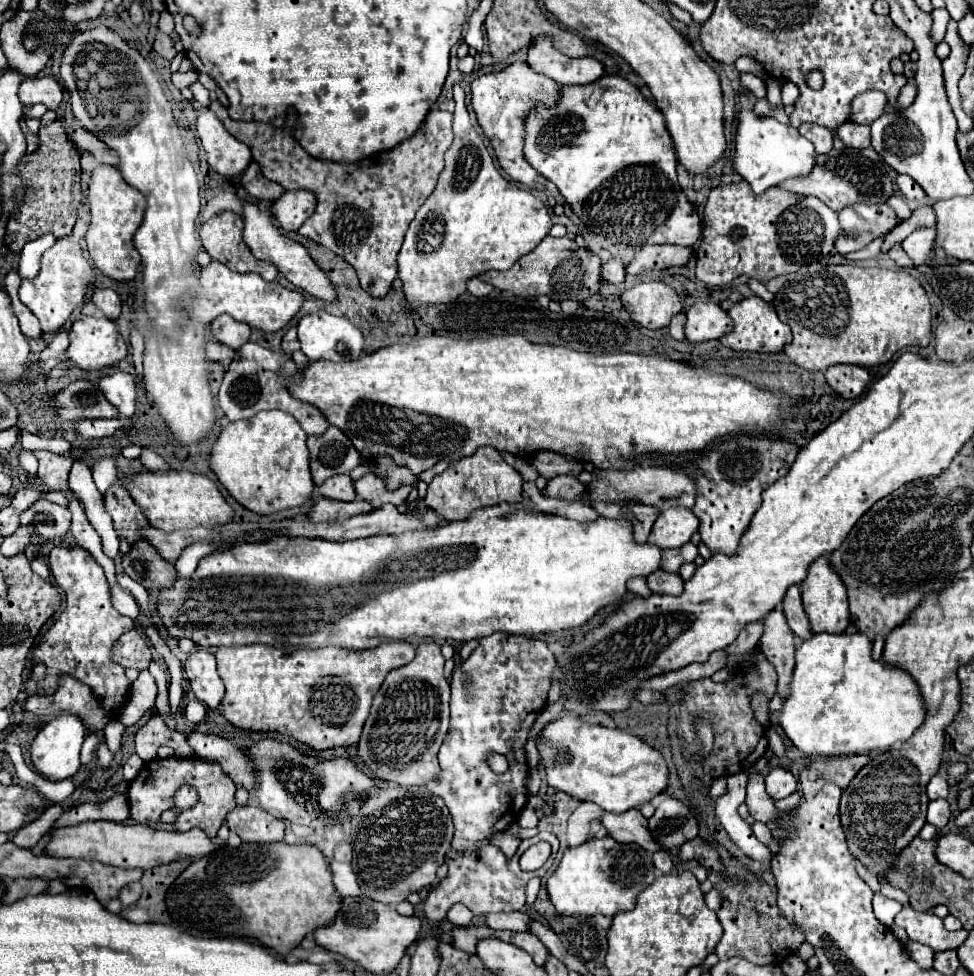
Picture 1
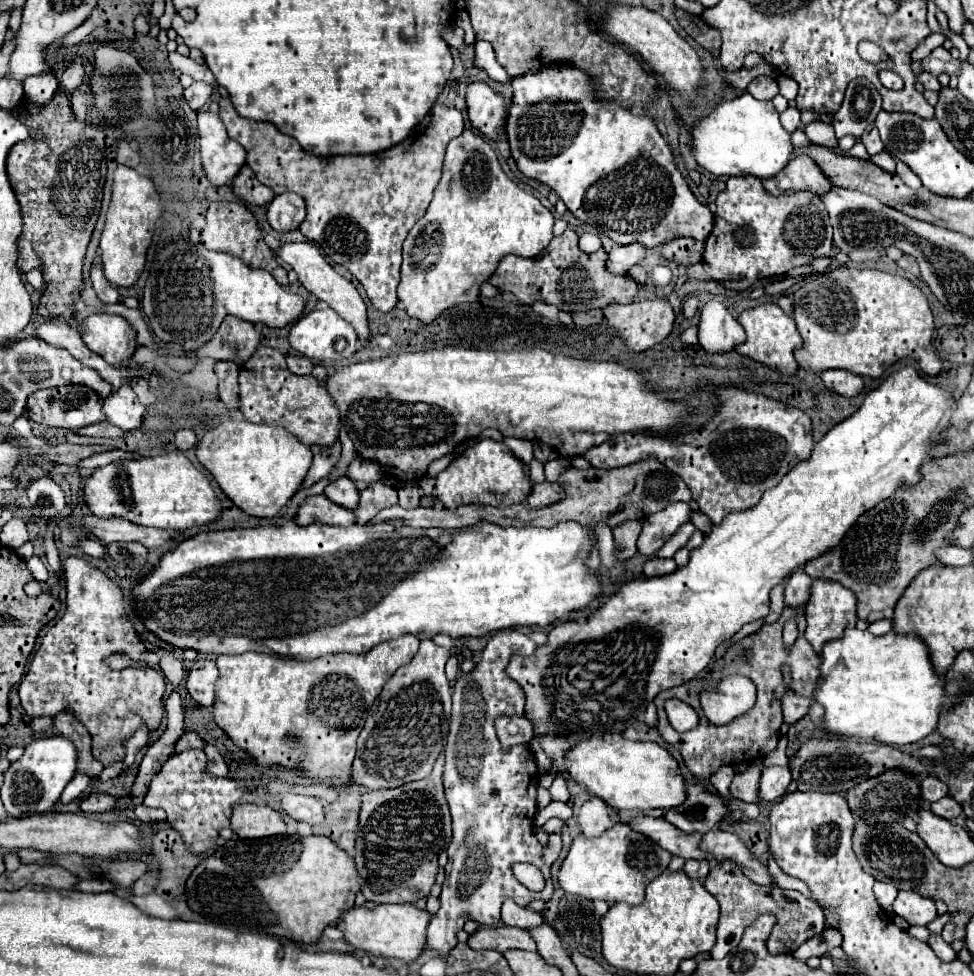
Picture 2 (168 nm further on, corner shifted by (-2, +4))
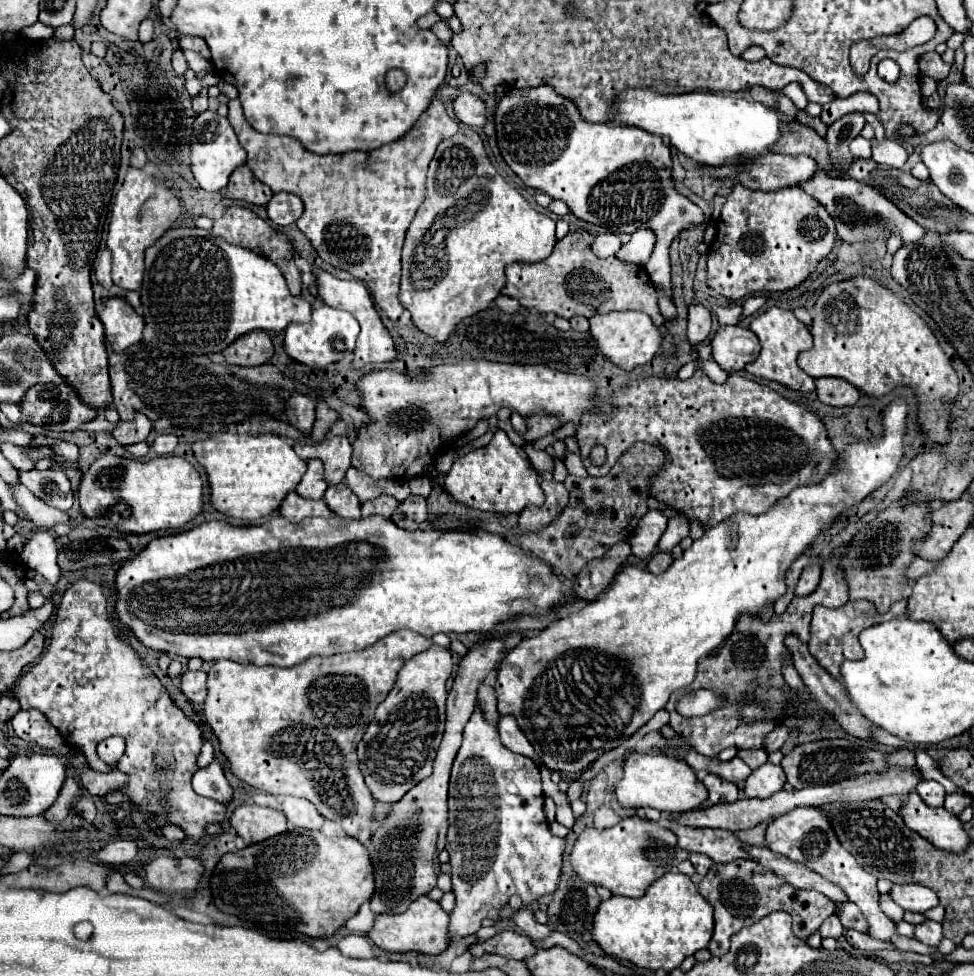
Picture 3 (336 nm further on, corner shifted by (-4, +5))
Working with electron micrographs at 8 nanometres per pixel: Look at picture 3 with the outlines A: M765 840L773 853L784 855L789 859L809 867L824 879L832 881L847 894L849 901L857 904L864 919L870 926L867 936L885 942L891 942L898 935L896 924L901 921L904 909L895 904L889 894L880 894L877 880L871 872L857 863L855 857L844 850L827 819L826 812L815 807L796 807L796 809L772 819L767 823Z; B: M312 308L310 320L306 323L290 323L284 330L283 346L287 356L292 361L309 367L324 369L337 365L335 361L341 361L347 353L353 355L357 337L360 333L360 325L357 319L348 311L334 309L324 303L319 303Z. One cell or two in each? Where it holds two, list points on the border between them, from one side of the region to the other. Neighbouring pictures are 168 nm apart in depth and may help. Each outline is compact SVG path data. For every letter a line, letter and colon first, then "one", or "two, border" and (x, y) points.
A: two, border (880, 894), (878, 905), (894, 923)
B: one

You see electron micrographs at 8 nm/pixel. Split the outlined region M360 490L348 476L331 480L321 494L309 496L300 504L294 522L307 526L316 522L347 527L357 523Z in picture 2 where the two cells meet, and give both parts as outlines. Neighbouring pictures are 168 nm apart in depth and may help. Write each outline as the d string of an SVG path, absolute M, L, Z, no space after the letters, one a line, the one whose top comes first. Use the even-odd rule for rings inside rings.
M340 476L331 480L322 494L331 502L353 511L356 511L359 504L360 490L356 488L355 481L350 480L348 476Z
M321 494L309 496L300 504L294 522L307 526L316 522L328 526L347 527L357 523L356 511L343 508Z

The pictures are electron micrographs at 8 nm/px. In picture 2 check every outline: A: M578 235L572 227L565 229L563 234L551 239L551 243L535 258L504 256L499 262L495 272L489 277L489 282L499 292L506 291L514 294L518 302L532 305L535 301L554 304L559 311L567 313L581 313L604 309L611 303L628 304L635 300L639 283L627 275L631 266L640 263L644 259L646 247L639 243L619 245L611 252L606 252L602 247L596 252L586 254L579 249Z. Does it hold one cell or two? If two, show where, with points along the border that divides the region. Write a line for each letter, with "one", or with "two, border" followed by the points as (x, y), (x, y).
A: two, border (608, 252), (605, 267), (613, 274), (626, 275)

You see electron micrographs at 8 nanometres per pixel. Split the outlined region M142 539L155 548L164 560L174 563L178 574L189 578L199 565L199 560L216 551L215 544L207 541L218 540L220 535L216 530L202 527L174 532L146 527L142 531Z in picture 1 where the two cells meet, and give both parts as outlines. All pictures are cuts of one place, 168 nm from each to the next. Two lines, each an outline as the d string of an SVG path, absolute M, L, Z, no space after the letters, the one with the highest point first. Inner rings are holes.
M146 527L142 531L142 539L145 539L151 547L170 563L176 563L179 555L185 547L202 539L218 540L220 535L218 531L212 529L198 528L190 531L164 532L152 527Z
M202 539L202 541L194 542L182 550L179 559L177 559L174 565L176 572L183 578L191 577L197 565L199 565L199 560L216 551L215 544L207 541L208 539Z

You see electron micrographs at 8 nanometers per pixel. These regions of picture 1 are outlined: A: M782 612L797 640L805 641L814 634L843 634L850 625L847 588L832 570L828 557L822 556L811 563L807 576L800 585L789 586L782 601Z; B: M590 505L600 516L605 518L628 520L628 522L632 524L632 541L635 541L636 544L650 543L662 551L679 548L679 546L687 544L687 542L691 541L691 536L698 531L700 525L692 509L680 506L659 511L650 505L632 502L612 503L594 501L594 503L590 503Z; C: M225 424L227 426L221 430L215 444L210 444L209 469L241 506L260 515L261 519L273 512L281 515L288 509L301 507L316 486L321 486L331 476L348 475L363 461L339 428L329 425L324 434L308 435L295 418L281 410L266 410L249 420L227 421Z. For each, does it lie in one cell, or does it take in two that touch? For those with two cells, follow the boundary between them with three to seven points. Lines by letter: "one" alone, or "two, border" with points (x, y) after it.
A: two, border (800, 585), (802, 608), (808, 620), (810, 631), (813, 634)
B: two, border (660, 511), (655, 517), (646, 537), (647, 542)
C: two, border (308, 435), (305, 443), (309, 453), (310, 477), (315, 486)

